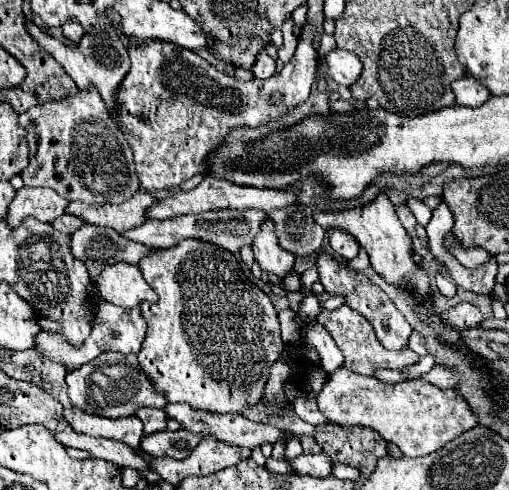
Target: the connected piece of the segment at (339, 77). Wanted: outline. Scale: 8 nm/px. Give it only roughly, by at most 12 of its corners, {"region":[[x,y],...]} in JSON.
{"region":[[340,47],[324,61],[336,83],[350,87],[362,71],[360,59]]}

